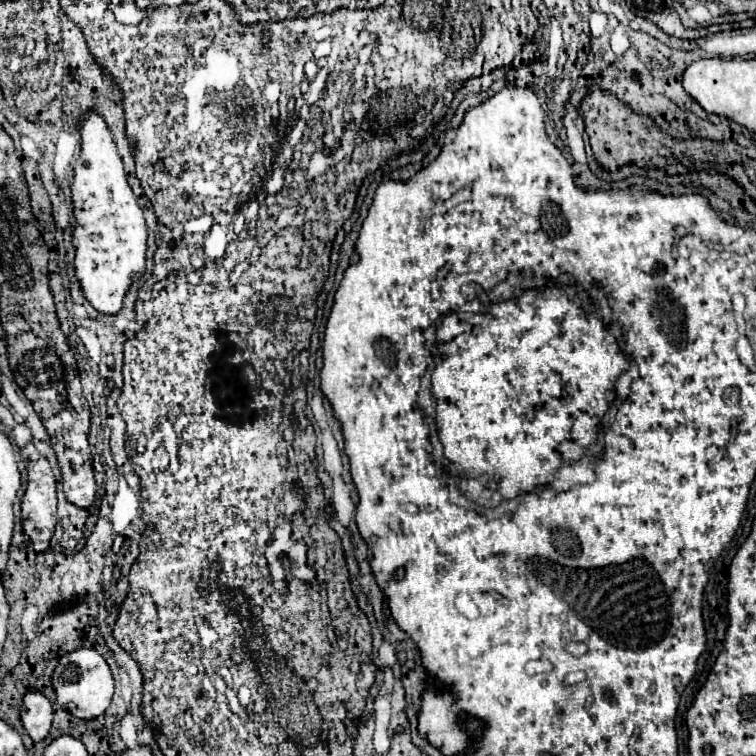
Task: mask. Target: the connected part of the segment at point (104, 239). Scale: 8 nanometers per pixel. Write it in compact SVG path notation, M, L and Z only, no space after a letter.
M89 112L85 122L79 126L81 138L83 138L83 150L79 160L75 162L73 170L73 204L75 204L75 218L77 226L73 230L73 244L77 248L75 252L75 270L77 278L85 290L85 298L97 308L101 314L117 314L119 308L123 306L123 296L127 288L131 286L133 278L139 276L145 270L145 242L147 242L147 228L145 228L145 218L143 210L139 208L139 202L135 194L131 192L127 184L127 174L121 164L121 156L117 154L113 134L107 128L105 120L97 112Z

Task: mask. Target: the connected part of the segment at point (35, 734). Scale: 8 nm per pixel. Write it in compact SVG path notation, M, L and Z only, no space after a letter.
M27 692L21 706L21 722L33 742L41 742L51 728L53 708L41 692Z

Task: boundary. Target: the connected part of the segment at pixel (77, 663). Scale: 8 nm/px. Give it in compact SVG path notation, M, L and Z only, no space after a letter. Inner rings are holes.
M79 648L75 652L65 654L53 670L51 676L57 702L79 720L93 720L101 716L113 698L113 676L105 662L105 658L93 648Z

